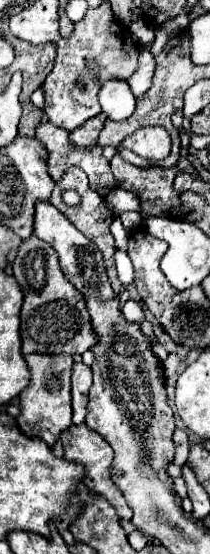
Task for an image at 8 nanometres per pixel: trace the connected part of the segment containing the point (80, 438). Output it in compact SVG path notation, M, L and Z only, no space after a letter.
M70 425L70 427L60 435L60 439L62 439L62 447L64 447L64 457L66 457L68 461L74 461L74 463L80 463L80 465L86 467L84 483L86 483L92 491L100 493L100 495L118 511L118 517L120 517L120 519L130 519L130 517L132 517L132 509L128 507L126 499L122 497L122 491L120 491L120 489L114 485L114 481L110 479L110 465L112 465L114 453L112 453L110 445L106 443L106 439L104 439L102 435L98 435L96 431L92 431L90 427L86 427L86 425Z

